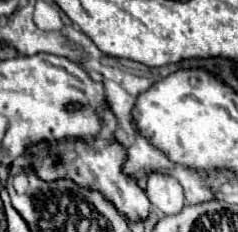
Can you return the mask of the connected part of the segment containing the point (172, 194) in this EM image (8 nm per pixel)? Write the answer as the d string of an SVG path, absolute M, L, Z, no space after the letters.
M152 174L148 176L146 196L150 204L162 214L176 214L184 208L184 192L180 182L168 174Z

